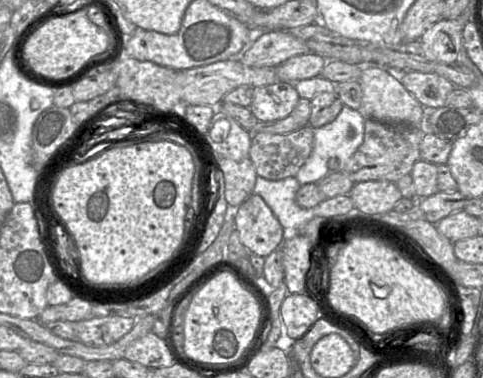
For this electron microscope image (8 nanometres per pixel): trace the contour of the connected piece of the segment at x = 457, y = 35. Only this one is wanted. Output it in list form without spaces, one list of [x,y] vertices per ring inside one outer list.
[[[466,16],[463,19],[441,19],[427,29],[419,39],[420,54],[429,60],[443,64],[452,64],[457,61],[457,57],[463,48],[462,32],[467,22]]]

